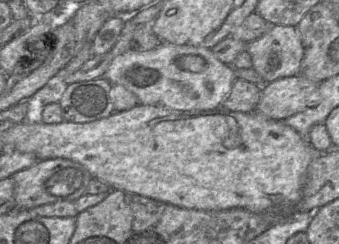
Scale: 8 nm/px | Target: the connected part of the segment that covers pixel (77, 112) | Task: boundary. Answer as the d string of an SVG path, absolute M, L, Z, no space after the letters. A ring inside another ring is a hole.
M105 77L69 84L58 101L64 121L87 123L111 115L111 88Z

